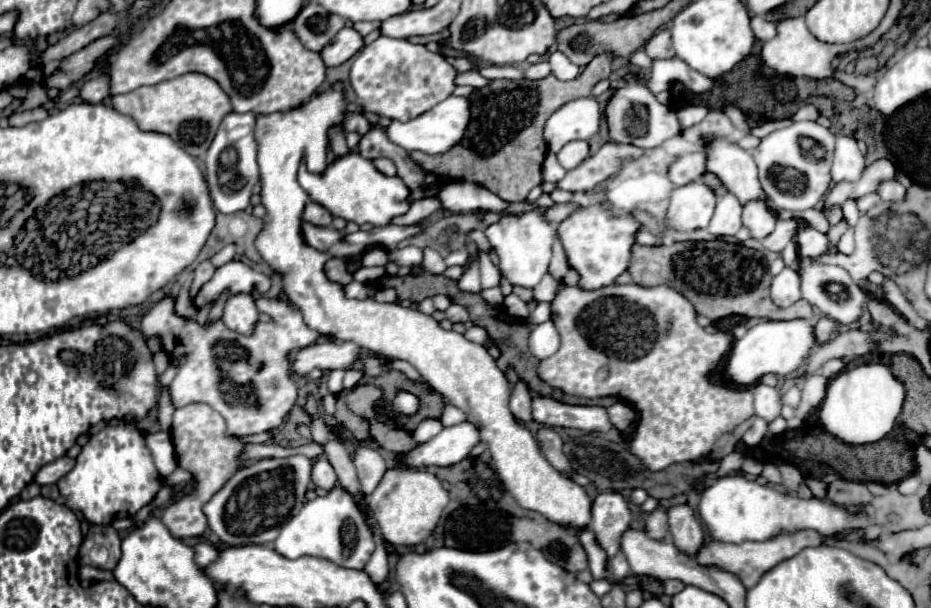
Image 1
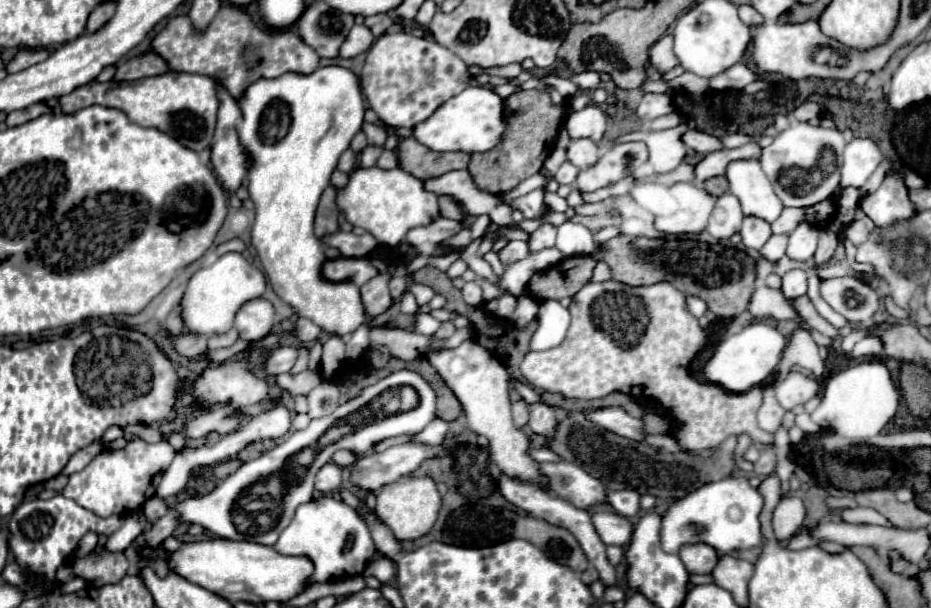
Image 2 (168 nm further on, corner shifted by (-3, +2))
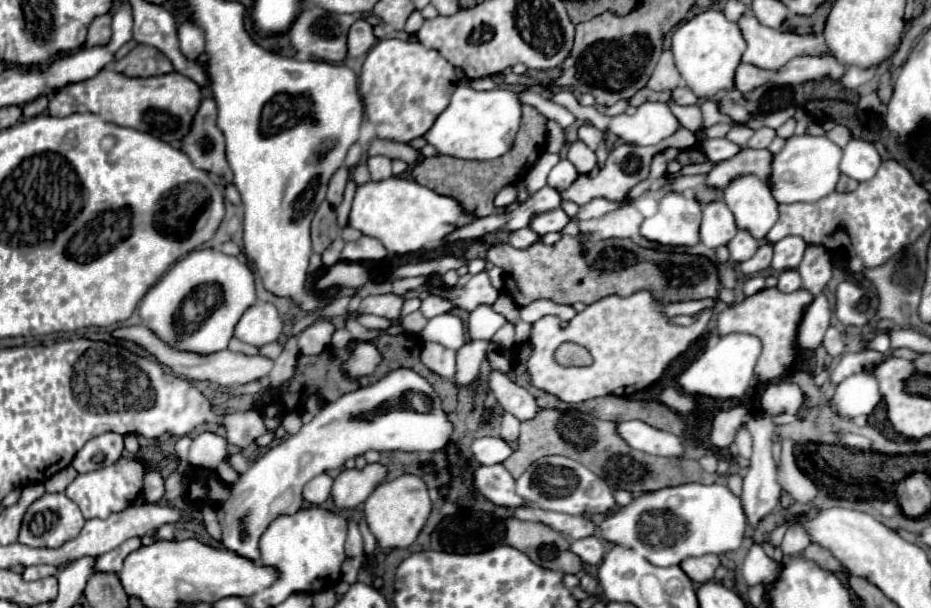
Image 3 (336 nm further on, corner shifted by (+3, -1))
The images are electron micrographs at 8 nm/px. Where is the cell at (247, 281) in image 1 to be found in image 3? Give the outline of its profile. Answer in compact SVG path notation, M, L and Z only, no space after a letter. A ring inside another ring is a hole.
M204 248L204 250L194 250L186 258L176 262L170 268L170 272L154 288L150 288L150 292L142 298L138 312L140 312L142 320L148 322L148 328L154 330L172 348L198 352L198 354L212 354L212 352L224 350L228 346L228 340L232 338L236 322L240 320L244 310L248 306L252 306L254 302L256 302L256 290L254 290L254 274L250 272L250 268L244 262L240 262L236 256L228 256L228 254ZM200 284L220 284L222 298L218 300L218 304L214 306L210 316L206 320L202 320L202 324L198 326L196 332L178 334L174 328L176 312L180 310L182 302Z

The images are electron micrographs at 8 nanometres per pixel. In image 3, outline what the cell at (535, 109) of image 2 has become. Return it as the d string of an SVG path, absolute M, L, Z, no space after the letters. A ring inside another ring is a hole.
M524 104L522 124L516 134L514 146L510 148L508 154L488 162L472 162L472 160L460 160L452 156L428 156L412 166L412 178L418 184L428 186L436 194L456 198L464 206L464 212L476 218L488 216L488 214L494 214L492 200L496 192L506 184L520 182L520 178L524 178L526 172L532 168L532 164L540 158L540 154L544 152L544 136L546 136L546 116L542 116L536 108Z

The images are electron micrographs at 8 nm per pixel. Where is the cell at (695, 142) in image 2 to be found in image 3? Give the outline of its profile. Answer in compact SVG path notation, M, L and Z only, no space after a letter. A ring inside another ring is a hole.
M708 138L700 142L700 150L706 154L710 162L720 162L732 158L740 148L732 144L728 138Z

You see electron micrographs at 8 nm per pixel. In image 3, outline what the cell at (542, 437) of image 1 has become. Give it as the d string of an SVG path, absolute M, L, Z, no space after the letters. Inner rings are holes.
M490 372L490 388L500 402L500 406L514 414L520 422L532 420L538 414L538 406L532 398L532 394L520 386L516 386L508 376L500 372Z

